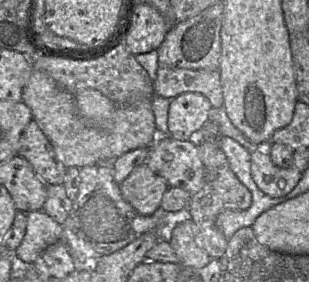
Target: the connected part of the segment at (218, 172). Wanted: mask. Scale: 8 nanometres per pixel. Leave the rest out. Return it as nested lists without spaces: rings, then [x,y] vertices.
[[[216,141],[201,142],[198,146],[198,153],[204,167],[203,186],[198,192],[191,194],[187,215],[181,217],[188,217],[197,227],[197,243],[199,246],[206,251],[211,259],[219,259],[225,254],[228,240],[216,226],[217,216],[225,210],[248,209],[252,203],[252,195],[248,188],[239,181],[230,169],[226,155]]]

